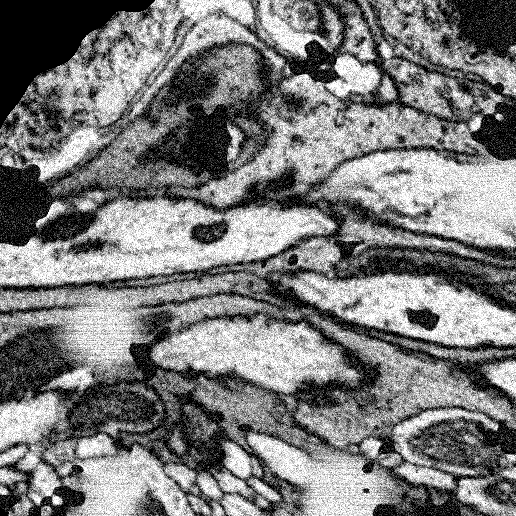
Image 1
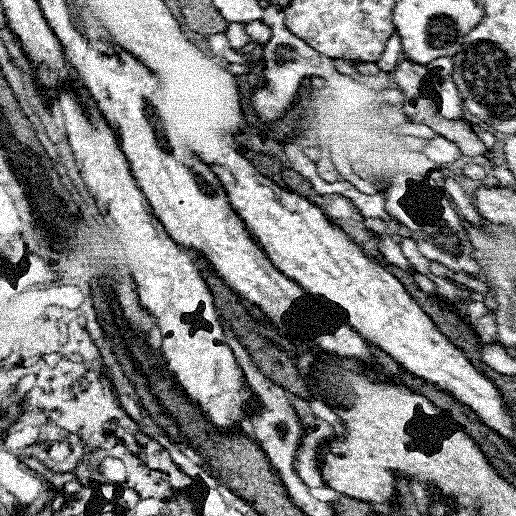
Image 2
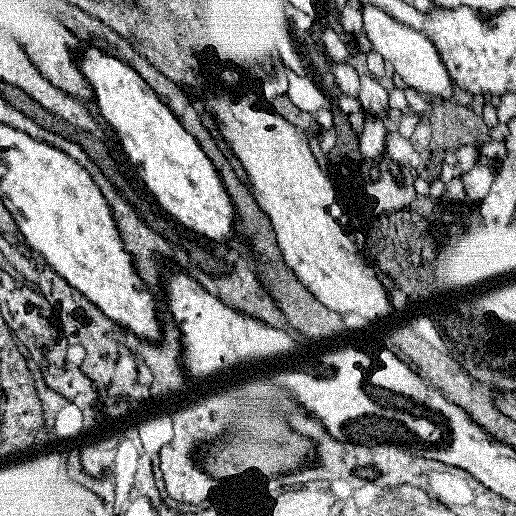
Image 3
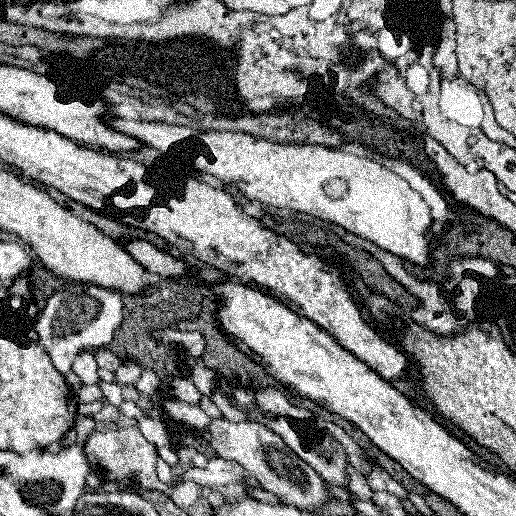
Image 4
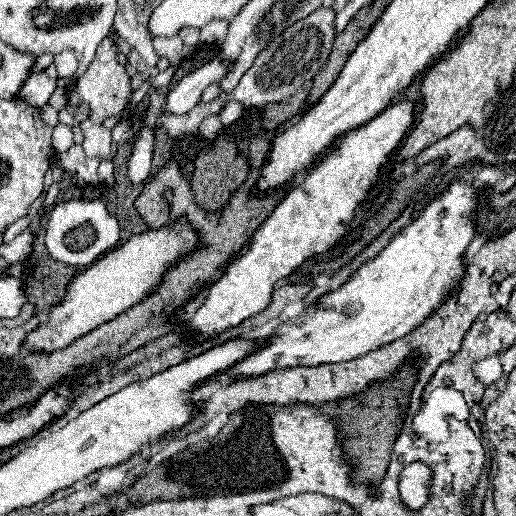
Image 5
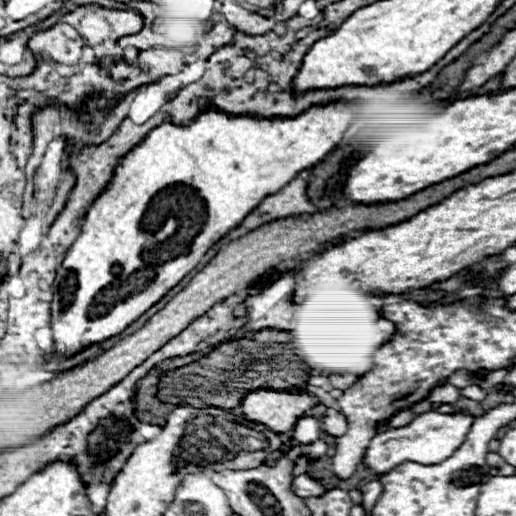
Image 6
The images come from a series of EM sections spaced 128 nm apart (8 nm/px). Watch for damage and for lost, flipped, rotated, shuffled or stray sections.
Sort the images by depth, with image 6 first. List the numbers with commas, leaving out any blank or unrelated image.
6, 3, 1, 5, 4, 2

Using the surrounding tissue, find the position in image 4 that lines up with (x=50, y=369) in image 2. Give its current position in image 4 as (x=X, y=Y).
(x=305, y=38)

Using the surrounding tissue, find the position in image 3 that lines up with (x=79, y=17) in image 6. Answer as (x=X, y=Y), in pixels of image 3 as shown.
(x=82, y=470)

